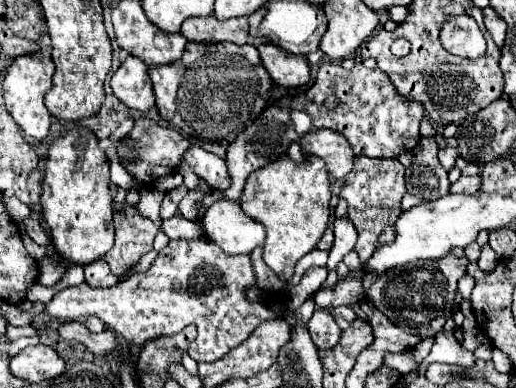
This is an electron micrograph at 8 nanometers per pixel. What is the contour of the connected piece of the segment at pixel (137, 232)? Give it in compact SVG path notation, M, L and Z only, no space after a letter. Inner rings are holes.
M127 203L115 205L115 245L107 251L105 261L113 275L125 275L145 253L153 249L153 239L159 227L147 217L141 217L137 207Z

